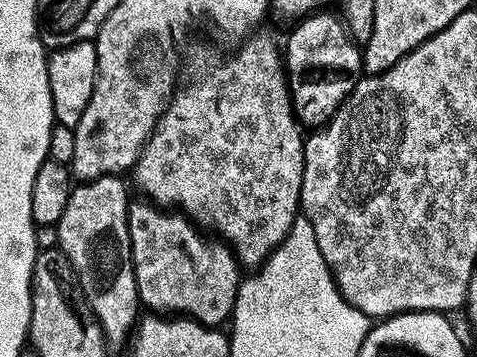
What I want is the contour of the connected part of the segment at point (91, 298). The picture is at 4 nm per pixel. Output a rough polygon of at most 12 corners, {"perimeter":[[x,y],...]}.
{"perimeter":[[115,175],[75,186],[57,224],[103,333],[142,313]]}

